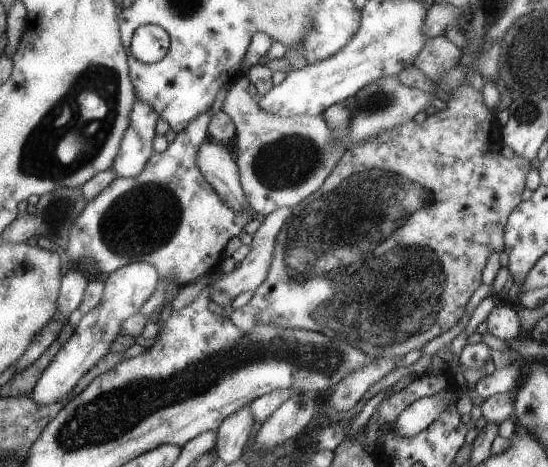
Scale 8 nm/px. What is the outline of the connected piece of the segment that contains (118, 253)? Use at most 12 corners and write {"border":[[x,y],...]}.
{"border":[[202,112],[70,230],[72,263],[186,291],[256,219],[200,173]]}

